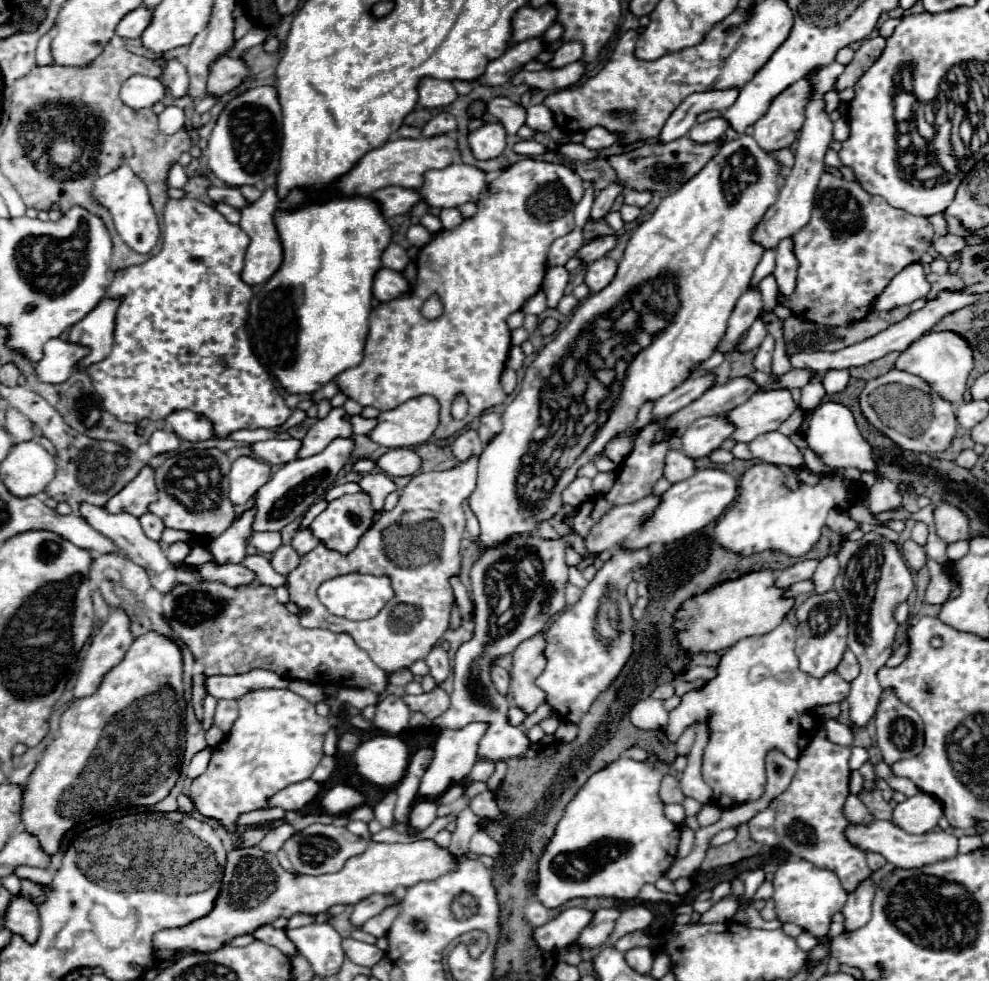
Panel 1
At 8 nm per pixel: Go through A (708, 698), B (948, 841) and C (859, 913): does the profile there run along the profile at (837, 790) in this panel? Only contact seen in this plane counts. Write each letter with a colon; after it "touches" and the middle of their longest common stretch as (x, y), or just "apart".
A: touches (807, 745)
B: touches (851, 843)
C: touches (859, 884)

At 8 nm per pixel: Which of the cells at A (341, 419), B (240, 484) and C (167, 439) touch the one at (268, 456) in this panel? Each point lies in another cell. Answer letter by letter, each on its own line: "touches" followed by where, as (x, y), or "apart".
A: touches (299, 449)
B: touches (263, 460)
C: apart

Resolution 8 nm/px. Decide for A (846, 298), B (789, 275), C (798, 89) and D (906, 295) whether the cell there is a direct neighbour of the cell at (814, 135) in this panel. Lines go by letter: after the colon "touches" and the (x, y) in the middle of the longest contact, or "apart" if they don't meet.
A: touches (812, 207)
B: touches (783, 240)
C: touches (803, 110)
D: apart

